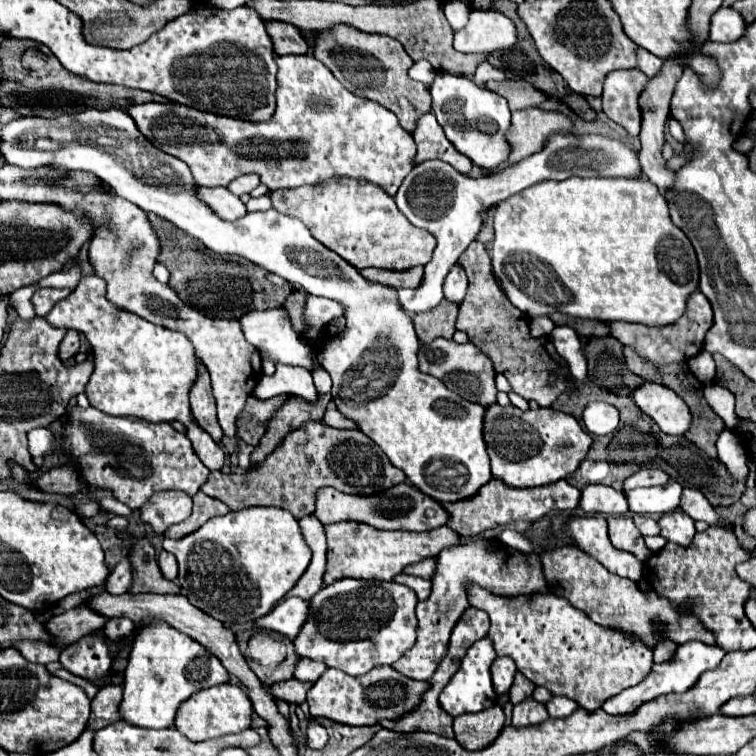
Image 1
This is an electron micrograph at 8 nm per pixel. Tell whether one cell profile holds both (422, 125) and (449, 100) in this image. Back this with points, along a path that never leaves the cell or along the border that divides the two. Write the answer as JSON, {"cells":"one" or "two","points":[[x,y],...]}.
{"cells":"two","points":[[431,111],[438,119],[439,125],[442,126],[443,133],[450,140],[451,145],[454,145],[454,148],[459,153],[470,158],[475,168]]}

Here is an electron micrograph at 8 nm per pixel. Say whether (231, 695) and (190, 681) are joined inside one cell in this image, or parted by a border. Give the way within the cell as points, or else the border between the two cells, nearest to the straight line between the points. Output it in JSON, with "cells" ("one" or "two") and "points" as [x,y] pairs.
{"cells":"two","points":[[175,727],[175,719],[176,714],[178,713],[178,708],[188,698],[191,698],[194,694],[196,694],[197,691],[229,683]]}

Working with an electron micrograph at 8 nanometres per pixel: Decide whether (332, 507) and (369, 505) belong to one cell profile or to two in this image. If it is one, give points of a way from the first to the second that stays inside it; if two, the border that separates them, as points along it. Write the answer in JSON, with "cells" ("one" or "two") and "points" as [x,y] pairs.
{"cells":"one","points":[[350,508]]}

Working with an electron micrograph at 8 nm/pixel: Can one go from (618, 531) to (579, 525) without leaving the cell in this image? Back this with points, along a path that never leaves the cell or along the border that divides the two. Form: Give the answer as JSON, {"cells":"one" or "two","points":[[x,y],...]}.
{"cells":"two","points":[[605,516],[608,536],[614,548],[632,553],[636,558],[645,563]]}

